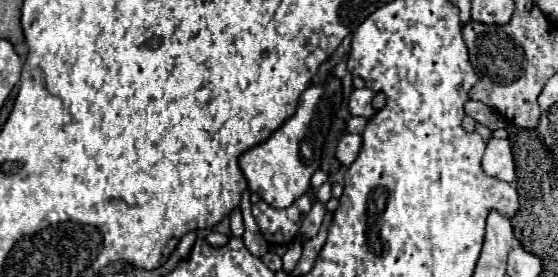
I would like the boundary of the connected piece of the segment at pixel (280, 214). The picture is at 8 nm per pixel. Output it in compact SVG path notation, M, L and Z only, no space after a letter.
M313 191L301 195L299 199L293 201L293 205L289 205L285 209L275 209L275 207L267 205L263 199L255 201L253 217L259 225L263 239L269 245L283 245L283 241L289 243L297 235L297 231L303 223L303 217L311 209L313 201L315 201Z

